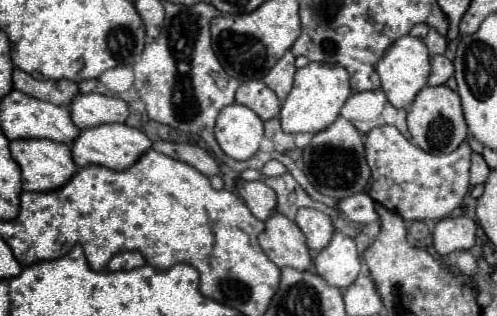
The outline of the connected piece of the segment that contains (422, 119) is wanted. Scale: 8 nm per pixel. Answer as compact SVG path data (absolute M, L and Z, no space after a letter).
M425 86L409 108L407 126L413 142L425 152L453 152L467 138L467 122L459 94L449 86Z

